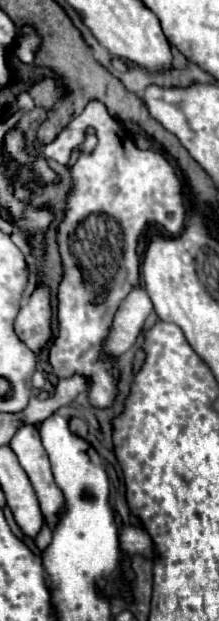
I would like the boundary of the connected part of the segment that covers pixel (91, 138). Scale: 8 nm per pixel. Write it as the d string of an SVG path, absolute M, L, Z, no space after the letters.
M85 130L85 140L75 148L79 154L89 154L89 152L93 152L93 148L97 146L97 136L95 134L91 134L89 130Z

